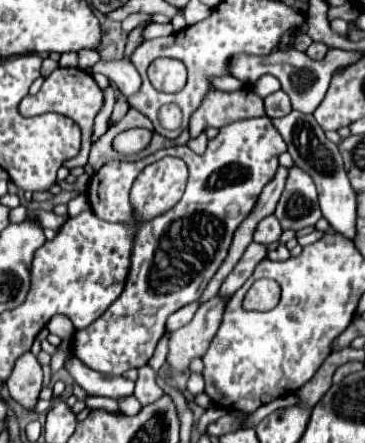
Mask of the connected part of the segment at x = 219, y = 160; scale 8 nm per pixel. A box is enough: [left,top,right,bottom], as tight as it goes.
[73,116,279,376]

